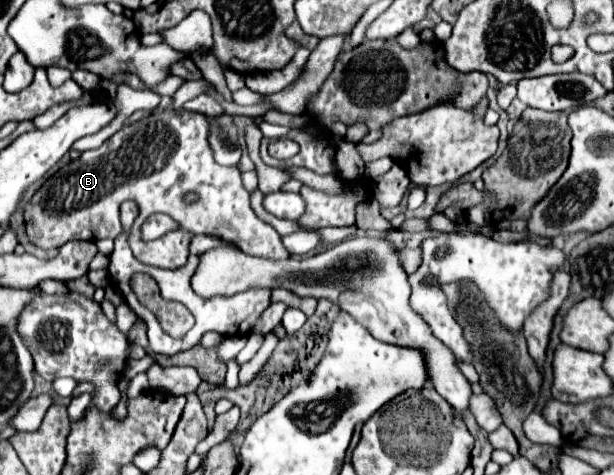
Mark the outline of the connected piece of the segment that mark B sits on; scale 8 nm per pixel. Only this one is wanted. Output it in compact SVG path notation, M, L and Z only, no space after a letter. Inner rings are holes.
M164 110L164 112L156 112L156 114L152 114L152 116L148 116L148 118L140 120L140 122L136 122L136 124L124 126L120 132L116 132L112 138L108 138L100 148L82 152L82 156L80 156L76 162L70 162L68 166L60 168L60 170L58 170L58 172L56 172L56 174L54 174L54 176L52 176L52 178L50 178L50 180L48 180L48 182L38 190L38 192L36 192L36 196L30 200L30 204L28 204L26 212L24 212L26 222L28 222L28 238L30 238L30 242L36 244L36 246L40 246L40 248L44 248L44 250L50 250L50 248L60 248L60 246L64 246L64 244L70 242L70 240L100 240L100 238L116 238L116 236L120 234L120 230L122 230L122 228L120 228L120 218L118 218L120 204L122 204L124 200L134 200L134 202L138 202L140 214L138 214L138 218L136 218L136 222L134 222L134 226L132 226L132 232L130 232L130 238L128 238L128 240L130 240L130 246L132 246L134 256L144 264L154 264L154 266L160 266L160 268L164 269L175 269L186 264L189 256L188 252L186 252L188 246L184 244L184 238L176 234L178 230L184 232L184 234L194 234L194 236L198 236L198 234L208 234L208 236L222 238L222 240L226 240L226 242L232 242L234 246L238 246L242 252L246 252L246 254L250 254L250 256L274 258L274 260L290 258L292 254L284 248L280 234L278 234L272 226L268 226L266 222L262 222L262 220L254 214L254 210L250 208L250 194L248 194L248 190L246 190L244 184L242 184L242 178L240 178L240 170L238 170L238 166L220 166L220 164L216 164L216 160L214 160L214 152L212 152L210 142L208 142L208 130L210 130L210 124L208 124L208 118L206 118L204 114L188 112L188 110ZM188 192L196 192L200 198L198 198L194 204L184 204L182 198L184 198L184 194L188 194ZM158 212L172 216L172 220L176 220L180 228L178 228L178 230L172 230L172 232L168 232L168 234L164 234L164 236L160 236L160 238L156 238L156 240L150 240L150 242L142 241L142 224L144 224L152 214L158 214Z

